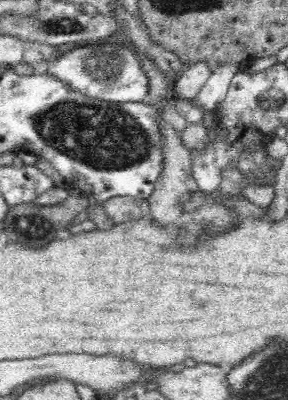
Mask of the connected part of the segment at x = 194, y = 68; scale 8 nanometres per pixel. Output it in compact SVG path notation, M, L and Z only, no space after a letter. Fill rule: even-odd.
M206 60L190 63L184 73L178 74L172 80L171 97L188 101L194 100L195 95L210 77L212 70L212 67Z

